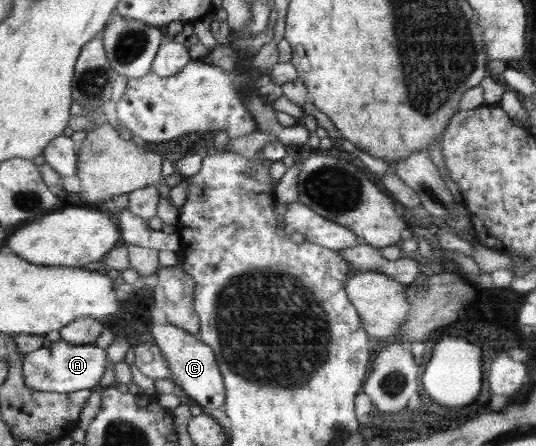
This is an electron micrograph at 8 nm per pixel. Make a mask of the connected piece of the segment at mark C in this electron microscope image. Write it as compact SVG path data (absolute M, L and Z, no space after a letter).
M159 316L152 320L149 329L156 346L160 347L168 362L168 369L173 375L174 382L187 393L189 401L198 404L206 413L210 413L224 405L226 388L214 351L206 346L197 335L191 335L185 330L165 322Z

